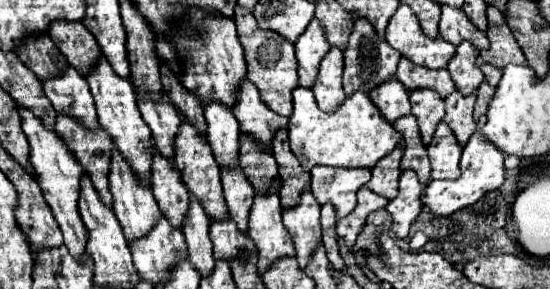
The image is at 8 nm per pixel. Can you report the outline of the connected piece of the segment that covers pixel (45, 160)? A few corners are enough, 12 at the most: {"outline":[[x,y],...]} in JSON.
{"outline":[[20,108],[36,180],[72,256],[86,252],[84,170],[56,132]]}

